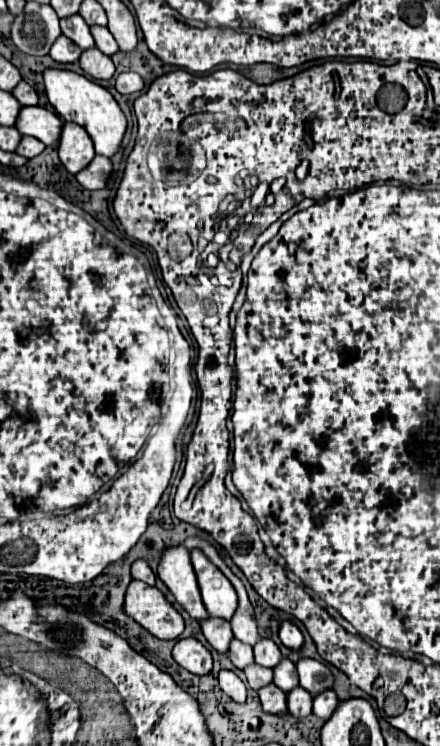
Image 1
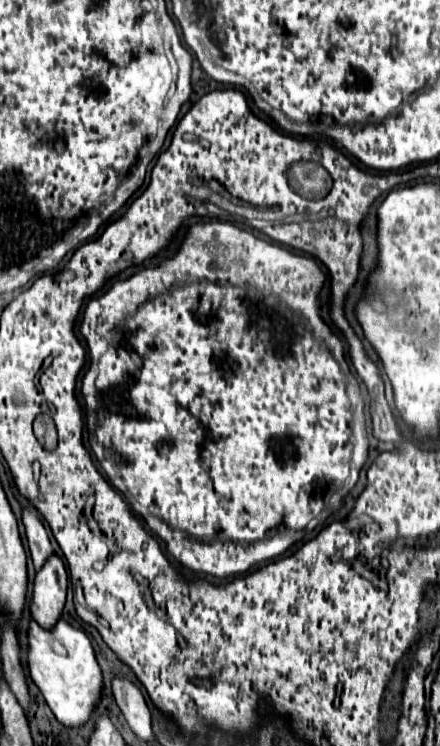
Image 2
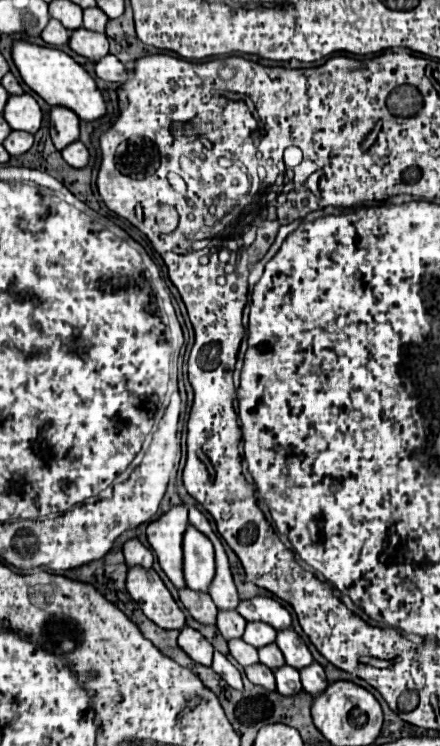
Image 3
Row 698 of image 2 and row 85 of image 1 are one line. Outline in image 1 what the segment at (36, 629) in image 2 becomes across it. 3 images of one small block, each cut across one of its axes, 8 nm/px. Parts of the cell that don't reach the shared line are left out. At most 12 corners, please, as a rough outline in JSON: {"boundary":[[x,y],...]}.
{"boundary":[[44,70],[48,100],[90,134],[96,154],[120,150],[128,122],[106,88]]}

